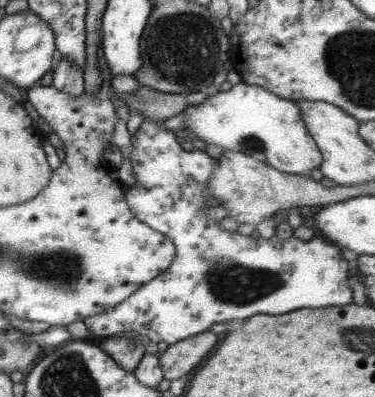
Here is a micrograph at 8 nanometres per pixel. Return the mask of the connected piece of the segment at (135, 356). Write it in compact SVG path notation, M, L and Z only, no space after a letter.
M124 336L106 338L99 346L127 373L131 373L139 366L139 363L146 355L146 346L143 345L137 336Z

